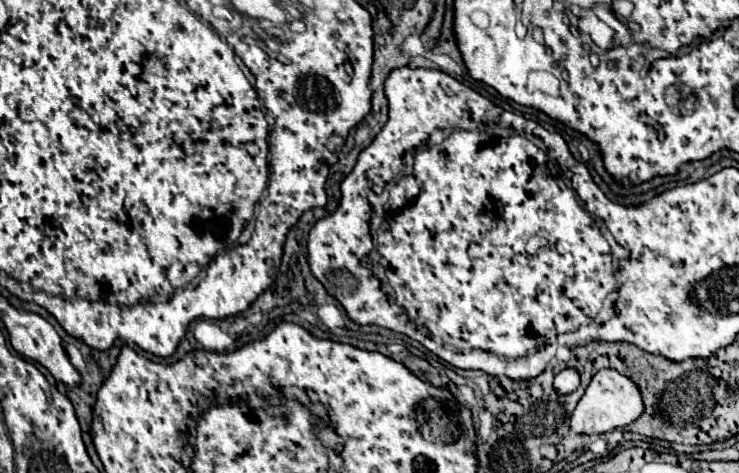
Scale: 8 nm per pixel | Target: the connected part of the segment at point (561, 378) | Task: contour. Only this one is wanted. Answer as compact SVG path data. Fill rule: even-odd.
M564 368L554 376L554 390L558 394L570 394L580 386L580 374L574 368Z

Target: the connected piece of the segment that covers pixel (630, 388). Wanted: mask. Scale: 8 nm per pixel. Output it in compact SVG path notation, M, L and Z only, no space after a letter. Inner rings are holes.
M598 370L590 380L584 396L580 398L576 410L572 412L572 432L576 434L604 434L614 428L628 426L644 412L642 406L642 392L638 390L636 382L618 370Z

